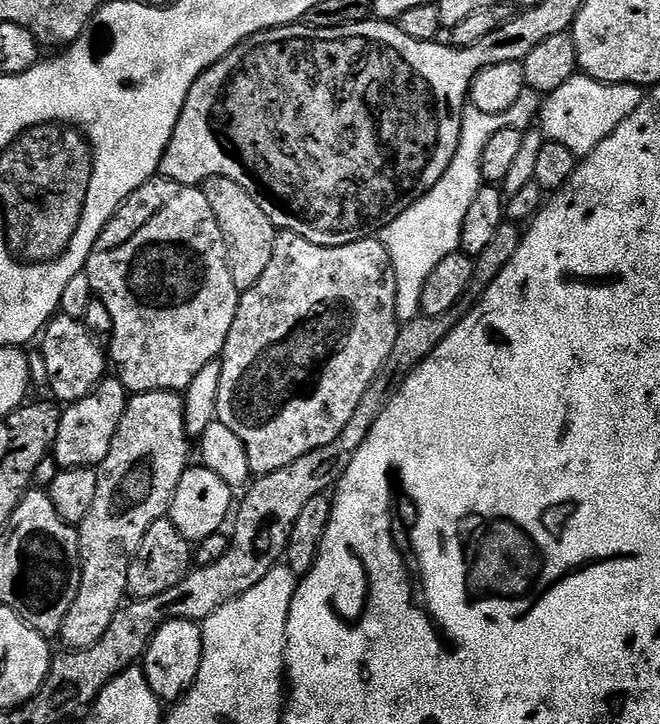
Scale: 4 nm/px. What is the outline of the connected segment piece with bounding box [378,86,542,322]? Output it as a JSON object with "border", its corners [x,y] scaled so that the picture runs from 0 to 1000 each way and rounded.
{"border":[[[795,119],[791,130],[785,130],[785,141],[779,141],[779,146],[773,146],[773,152],[761,157],[736,157],[723,149],[705,148],[694,207],[676,240],[664,246],[664,251],[639,275],[627,279],[574,322],[573,330],[582,336],[582,343],[594,358],[600,385],[602,442],[611,445],[638,435],[639,395],[645,395],[645,384],[652,384],[658,367],[664,367],[670,356],[695,344],[700,301],[706,301],[706,290],[712,290],[712,279],[718,279],[718,268],[724,268],[730,257],[727,231],[730,207],[736,207],[736,196],[742,196],[742,191],[748,191],[755,180],[805,178],[817,162],[820,142],[820,128]]]}

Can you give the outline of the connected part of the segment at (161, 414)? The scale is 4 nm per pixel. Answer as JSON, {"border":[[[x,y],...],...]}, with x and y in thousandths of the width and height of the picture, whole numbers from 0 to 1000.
{"border":[[[214,541],[195,551],[191,572],[185,572],[185,583],[179,588],[179,599],[173,599],[173,610],[167,610],[167,627],[161,627],[158,637],[148,642],[152,659],[142,700],[118,727],[121,808],[118,826],[112,826],[106,844],[94,858],[89,883],[97,884],[98,896],[142,892],[142,887],[148,887],[148,881],[161,876],[167,859],[173,859],[173,848],[179,848],[179,843],[188,838],[194,823],[197,776],[203,765],[209,765],[209,754],[215,754],[221,732],[227,732],[233,720],[250,717],[256,711],[270,666],[288,644],[285,612],[288,604],[279,591],[277,546],[265,541]]]}

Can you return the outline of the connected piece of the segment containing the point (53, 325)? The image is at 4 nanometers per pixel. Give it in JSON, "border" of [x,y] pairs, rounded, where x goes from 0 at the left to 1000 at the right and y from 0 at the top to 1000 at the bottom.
{"border":[[[86,434],[74,442],[58,483],[70,500],[71,540],[79,540],[77,546],[92,559],[102,561],[114,552],[130,550],[130,544],[136,544],[136,539],[147,536],[153,525],[159,523],[162,514],[158,512],[165,512],[167,503],[161,496],[159,482],[156,486],[152,475],[153,471],[133,457],[126,442],[114,442],[95,434]]]}

